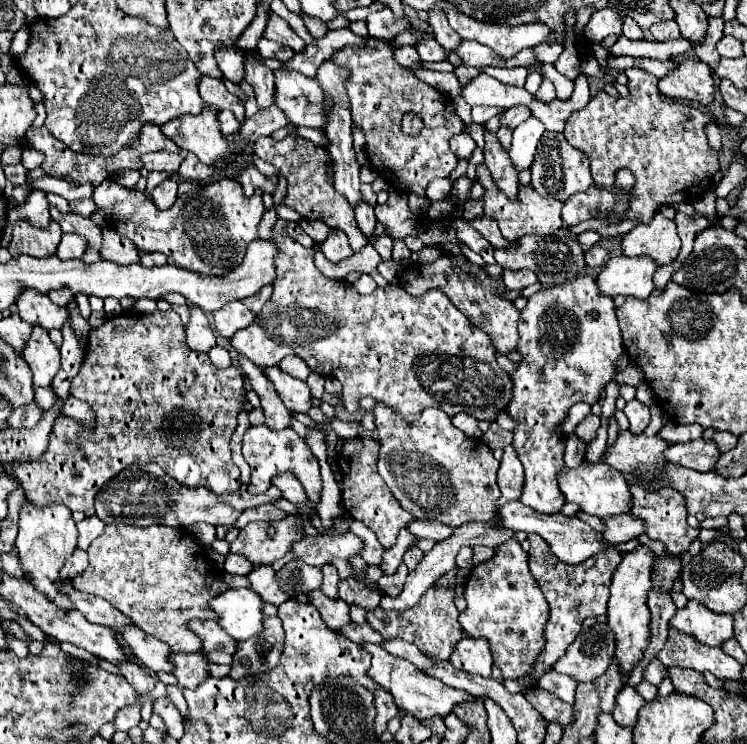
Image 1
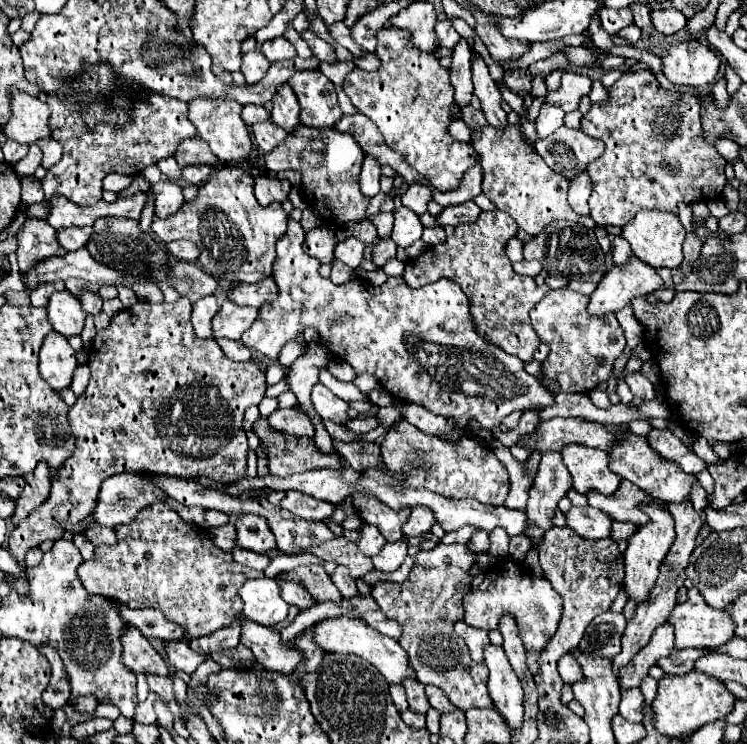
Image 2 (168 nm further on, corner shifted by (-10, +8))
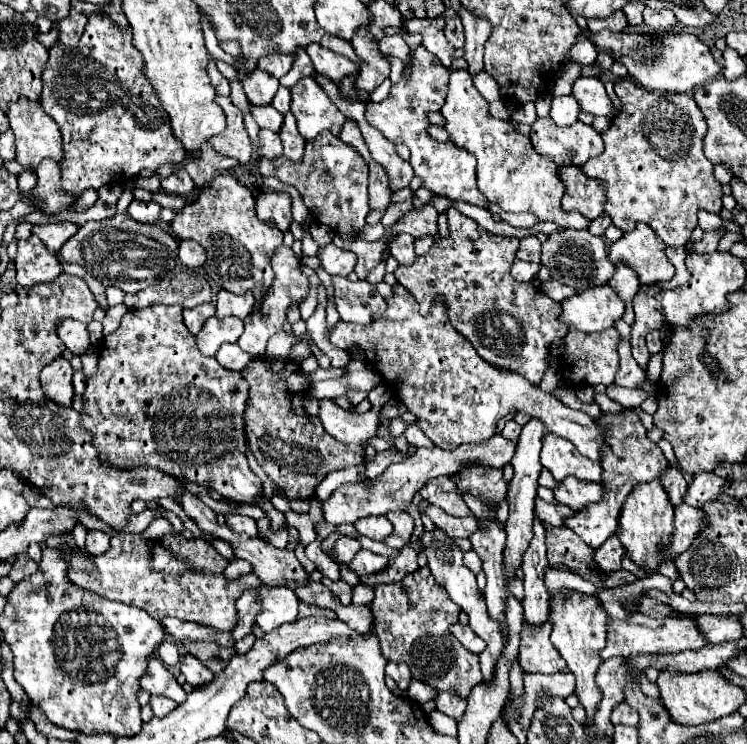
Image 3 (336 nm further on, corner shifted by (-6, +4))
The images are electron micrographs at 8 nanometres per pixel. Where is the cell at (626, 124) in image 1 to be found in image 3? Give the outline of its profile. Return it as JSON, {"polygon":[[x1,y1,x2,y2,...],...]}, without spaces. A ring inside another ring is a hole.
{"polygon":[[624,77,614,83,614,93,622,103,620,113,612,119,608,131,602,133,604,151,596,157,596,161,586,161,582,171,590,179,600,179,606,185,606,203,604,215,612,219,612,223,630,231,636,223,648,223,658,237,672,247,680,247,688,241,696,227,698,209,708,209,712,213,720,213,722,209,722,185,714,179,714,165,702,153,702,139,706,135,706,121,690,95,684,93,654,93,636,85,632,79]]}

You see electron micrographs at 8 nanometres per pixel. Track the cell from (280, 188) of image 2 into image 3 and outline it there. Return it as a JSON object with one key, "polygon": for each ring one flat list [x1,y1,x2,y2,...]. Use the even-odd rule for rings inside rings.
{"polygon":[[268,191,268,193,260,193,256,197,256,213,260,221,272,219,280,231,286,231,292,223,292,215,290,215,290,195,286,191,276,193,276,191]]}

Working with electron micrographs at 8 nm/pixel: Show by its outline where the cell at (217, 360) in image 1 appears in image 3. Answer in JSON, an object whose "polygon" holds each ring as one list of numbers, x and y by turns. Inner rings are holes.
{"polygon":[[226,343,218,349,216,353,216,359,222,367,226,369,232,369,232,371,242,371,248,361,252,359,252,355,246,355,246,351,242,351,236,343]]}

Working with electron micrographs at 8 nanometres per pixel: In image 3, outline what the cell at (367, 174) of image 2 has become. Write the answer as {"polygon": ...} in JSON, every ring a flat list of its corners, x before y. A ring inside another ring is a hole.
{"polygon":[[346,119,346,123,342,125,342,131,340,131,340,139,342,139,342,141,346,141,348,145,356,147,356,151,364,157,364,161,366,161,366,163,370,163,370,161,372,161,370,151,368,151,368,147,366,147,366,141,364,141,364,137,362,137,362,133,360,133,360,129,358,129,358,125,356,125,354,121]]}

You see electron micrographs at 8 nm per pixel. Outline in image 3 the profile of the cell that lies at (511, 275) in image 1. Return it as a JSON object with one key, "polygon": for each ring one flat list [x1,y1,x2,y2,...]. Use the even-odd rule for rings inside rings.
{"polygon":[[516,259,514,265,512,265,512,271,510,271,510,273,512,273,512,277,518,279,518,281,532,281,532,279,536,277,538,269,540,269,538,263,526,263,526,261]]}

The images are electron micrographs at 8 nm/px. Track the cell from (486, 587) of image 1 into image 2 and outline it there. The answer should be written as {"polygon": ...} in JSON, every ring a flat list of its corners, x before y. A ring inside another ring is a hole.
{"polygon":[[500,559,486,571,484,581,464,597,464,609,464,621,486,631,498,629,502,611,510,611,516,617,518,631,528,651,528,669,532,675,536,675,536,659,558,629,558,621,562,617,562,599,546,579,532,577,520,563,514,563,512,559]]}

